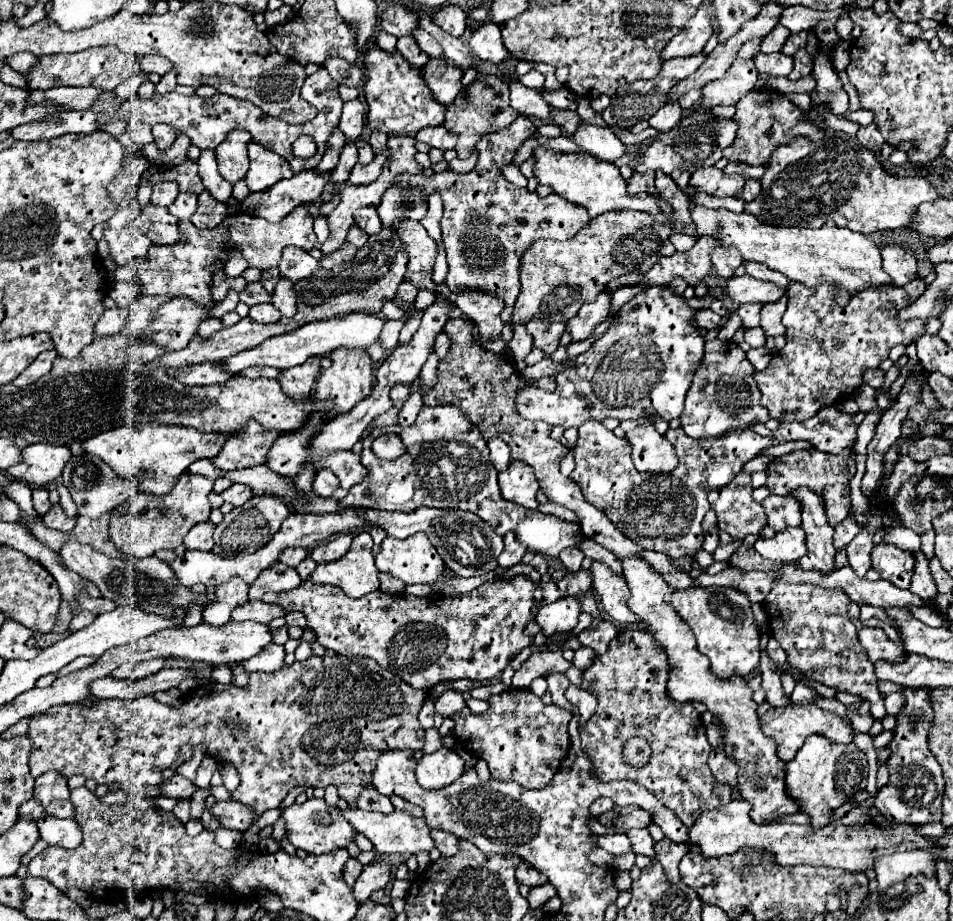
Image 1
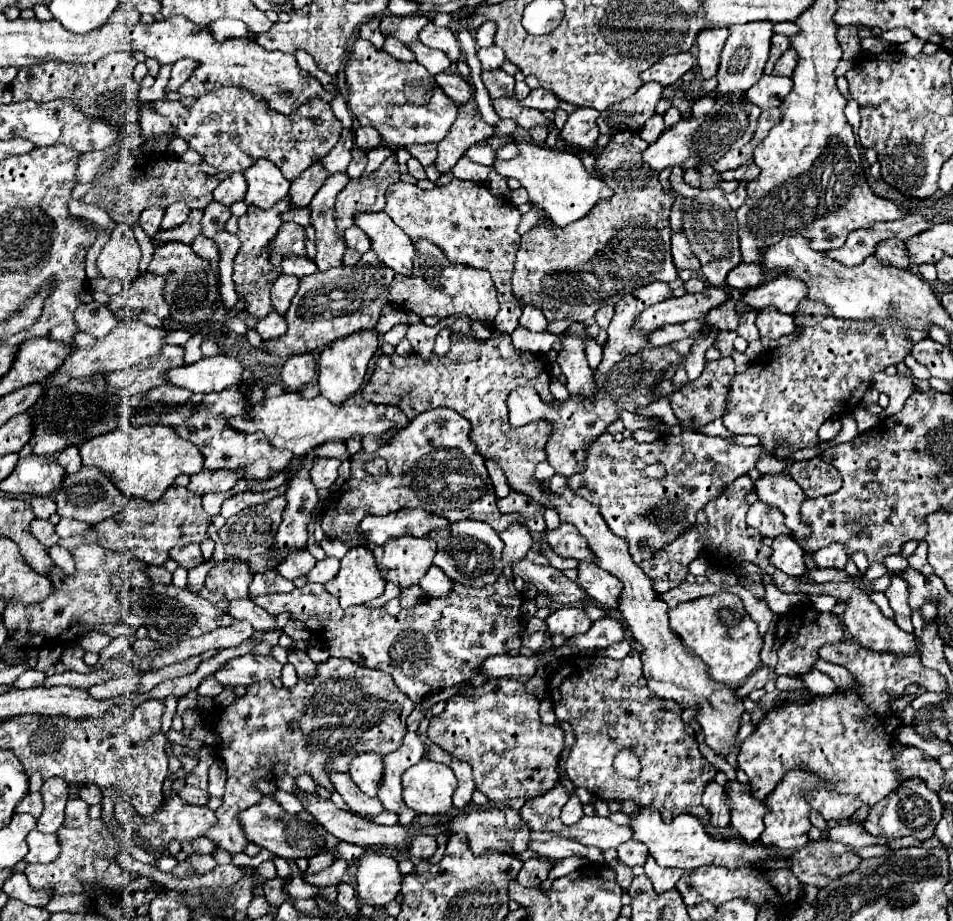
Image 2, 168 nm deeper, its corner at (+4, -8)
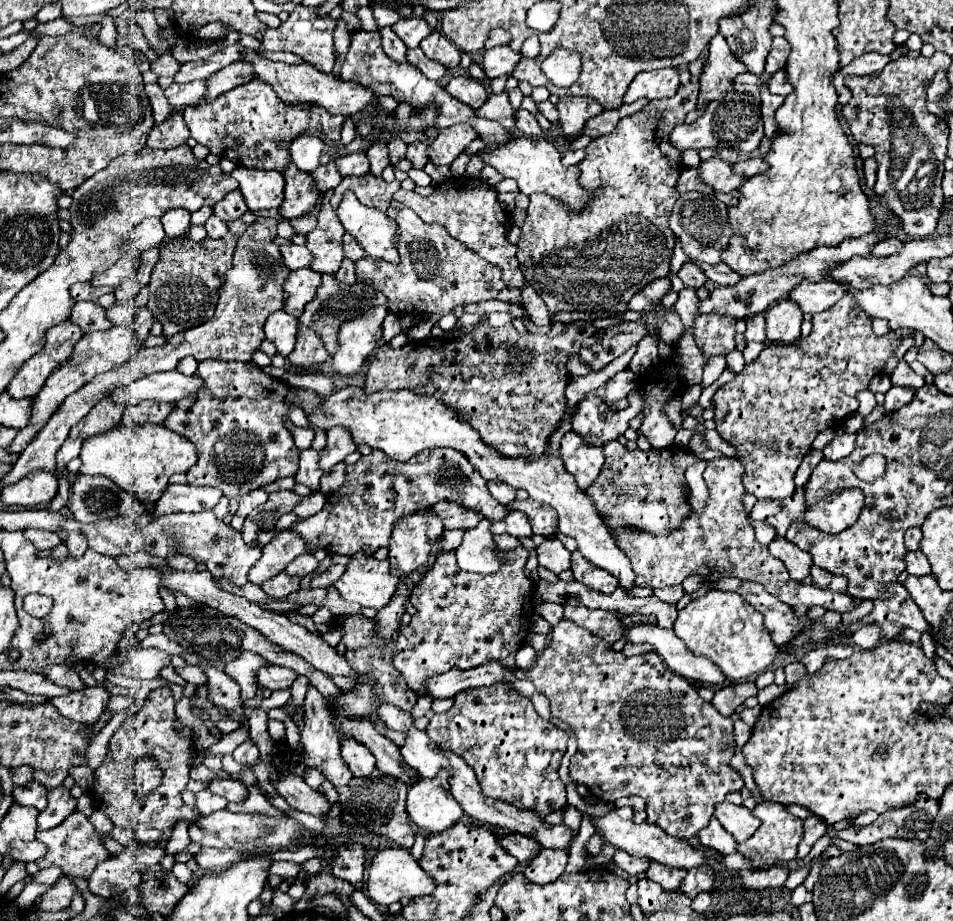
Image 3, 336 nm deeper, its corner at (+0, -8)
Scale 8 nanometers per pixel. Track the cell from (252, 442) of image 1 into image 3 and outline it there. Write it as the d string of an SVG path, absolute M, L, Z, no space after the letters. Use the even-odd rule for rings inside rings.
M172 484L164 490L162 498L152 506L152 516L164 516L172 512L202 512L210 510L222 498L218 488Z

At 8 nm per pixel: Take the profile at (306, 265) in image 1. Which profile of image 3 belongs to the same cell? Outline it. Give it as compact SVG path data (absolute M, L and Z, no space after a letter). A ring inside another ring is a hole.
M288 244L288 246L280 246L280 252L282 252L282 258L286 262L286 266L290 270L300 270L300 268L308 268L310 262L312 262L312 254L306 246L294 246L294 244Z

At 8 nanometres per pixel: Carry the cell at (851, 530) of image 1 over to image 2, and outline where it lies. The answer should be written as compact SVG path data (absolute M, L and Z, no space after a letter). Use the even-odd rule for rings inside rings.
M830 544L814 554L818 568L844 568L848 562L848 552L844 552L844 544Z

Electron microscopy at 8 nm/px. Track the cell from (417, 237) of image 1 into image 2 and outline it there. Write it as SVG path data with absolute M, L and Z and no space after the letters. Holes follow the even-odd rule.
M386 212L358 214L356 226L368 234L368 238L372 240L372 250L386 266L390 266L396 274L402 276L412 274L412 260L416 256L416 246L402 232L402 228L398 228L394 220L390 220Z

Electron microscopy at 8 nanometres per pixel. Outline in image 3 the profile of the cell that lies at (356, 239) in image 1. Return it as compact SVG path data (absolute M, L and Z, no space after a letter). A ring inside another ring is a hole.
M342 260L342 266L340 270L334 274L336 280L344 282L344 284L354 284L356 282L356 276L354 276L354 262L352 260Z

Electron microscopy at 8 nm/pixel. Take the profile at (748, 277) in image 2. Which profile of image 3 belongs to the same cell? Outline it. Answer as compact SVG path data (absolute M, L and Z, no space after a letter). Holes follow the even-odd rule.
M690 258L690 262L696 264L696 266L700 266L702 272L708 276L708 280L714 282L714 284L718 284L718 286L730 286L730 284L736 284L736 282L742 280L742 278L740 278L736 272L732 272L724 262L714 264L714 266L712 266L712 264L704 264L704 262L700 262L700 260L692 260L692 258Z

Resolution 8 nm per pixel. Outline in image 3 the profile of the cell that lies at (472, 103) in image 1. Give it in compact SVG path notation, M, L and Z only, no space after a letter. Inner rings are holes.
M456 124L452 128L444 128L432 144L428 144L428 156L436 166L450 166L452 160L462 154L462 150L476 140L476 132L468 124Z

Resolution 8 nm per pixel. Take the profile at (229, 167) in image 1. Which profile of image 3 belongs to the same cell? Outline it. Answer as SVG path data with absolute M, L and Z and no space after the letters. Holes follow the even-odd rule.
M234 190L230 194L226 194L224 200L220 200L214 206L214 214L224 220L224 222L232 222L236 218L242 218L248 212L248 206L244 202L244 196L240 194L240 190Z

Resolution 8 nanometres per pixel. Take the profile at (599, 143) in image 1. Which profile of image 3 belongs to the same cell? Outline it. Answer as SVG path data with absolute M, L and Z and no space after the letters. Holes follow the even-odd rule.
M578 96L560 98L556 108L560 112L560 126L568 136L578 136L586 120L598 116L604 110L600 108L600 104L596 104L596 100L580 100Z

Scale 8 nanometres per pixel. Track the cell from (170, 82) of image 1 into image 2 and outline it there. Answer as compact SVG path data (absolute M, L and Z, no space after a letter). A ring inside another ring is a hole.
M180 60L180 62L176 62L176 64L172 66L172 76L170 76L170 80L168 80L166 90L168 90L168 92L178 90L178 88L188 80L188 76L192 74L194 68L196 68L196 64L194 64L192 60Z

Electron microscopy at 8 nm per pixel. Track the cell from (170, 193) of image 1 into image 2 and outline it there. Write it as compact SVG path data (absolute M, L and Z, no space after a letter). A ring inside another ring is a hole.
M146 208L146 210L142 212L140 224L142 224L142 228L146 230L148 236L154 238L154 234L160 230L160 222L162 222L162 218L164 218L164 212L166 212L164 208Z

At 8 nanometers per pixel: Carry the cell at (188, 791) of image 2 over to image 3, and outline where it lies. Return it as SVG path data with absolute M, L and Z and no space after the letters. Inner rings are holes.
M202 790L202 792L196 794L196 806L198 806L198 810L200 810L204 816L208 816L208 814L212 814L212 812L216 812L216 810L224 810L226 804L228 804L226 798L216 796L216 794L212 794L210 790Z

